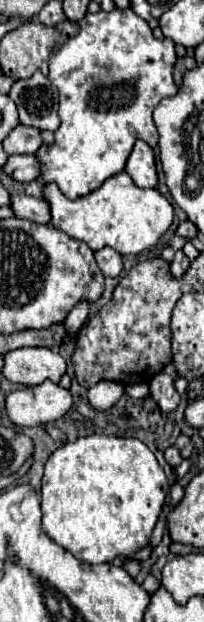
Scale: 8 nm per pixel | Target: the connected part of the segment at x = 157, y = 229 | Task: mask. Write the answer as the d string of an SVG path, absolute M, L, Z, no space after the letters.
M126 171L106 179L94 193L88 193L82 199L66 199L54 183L44 187L44 197L50 205L52 227L84 241L94 251L110 245L120 255L140 253L154 247L174 221L172 203L158 189L136 187Z

